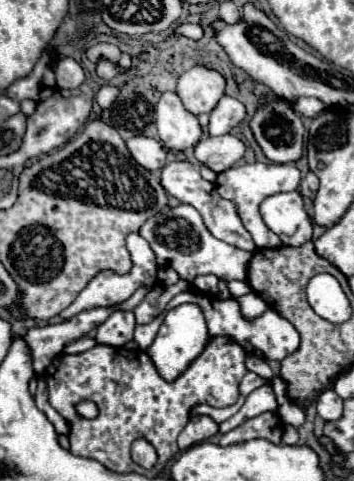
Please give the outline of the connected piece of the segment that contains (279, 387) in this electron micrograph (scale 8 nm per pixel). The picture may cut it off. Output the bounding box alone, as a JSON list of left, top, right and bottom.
[271,377,289,405]

